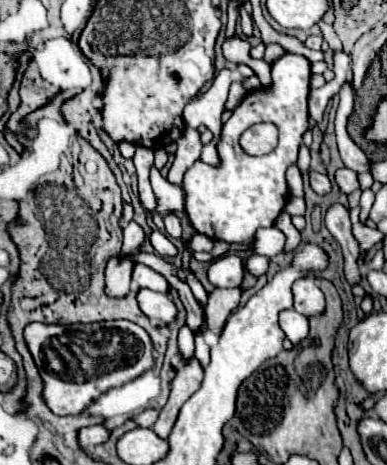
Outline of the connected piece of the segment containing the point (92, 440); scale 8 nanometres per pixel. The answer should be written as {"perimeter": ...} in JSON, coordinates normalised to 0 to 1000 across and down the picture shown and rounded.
{"perimeter":[[[222,916],[202,925],[202,955],[217,963],[238,963],[279,946],[279,925],[264,916]]]}

